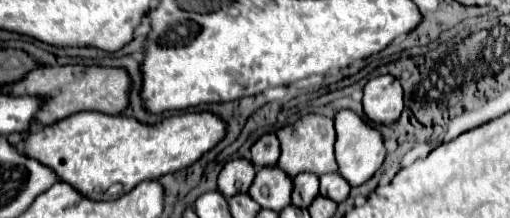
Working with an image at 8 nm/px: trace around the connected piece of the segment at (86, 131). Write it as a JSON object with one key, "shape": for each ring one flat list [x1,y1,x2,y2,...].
{"shape":[[81,111,75,115,69,115,61,121,55,121,51,125,39,127,35,133,27,137,25,153,31,157,37,157,43,165,49,165,55,169,59,179,65,183,75,185,85,193,89,199,97,199,97,189,105,191,113,183,123,183,125,191,131,191,143,181,161,179,167,173,175,173,181,169,191,167,195,161,199,161,207,151,211,151,217,143,221,143,227,135,227,121,211,111,197,111,197,113,183,113,183,115,171,115,159,123,141,123,135,117,125,115,105,115,97,111]]}

